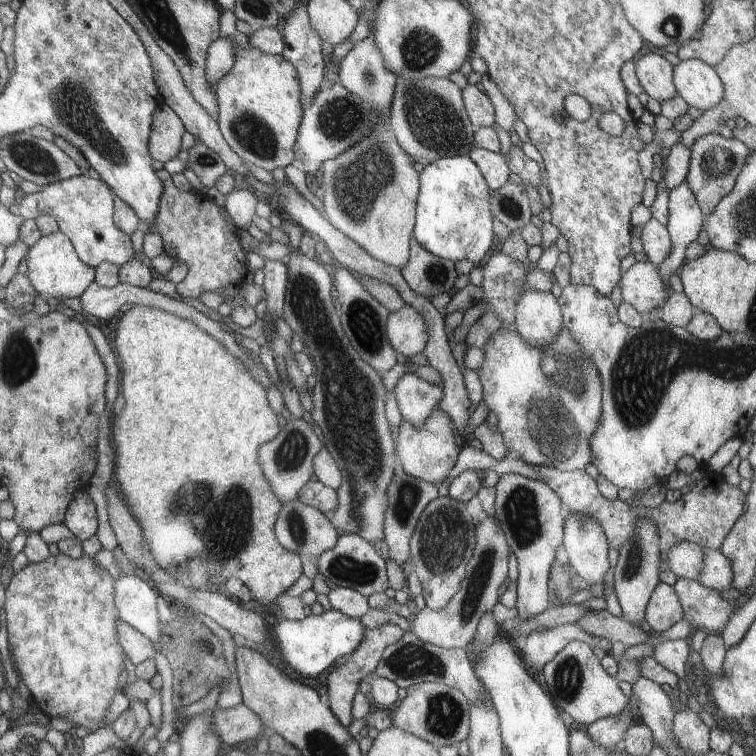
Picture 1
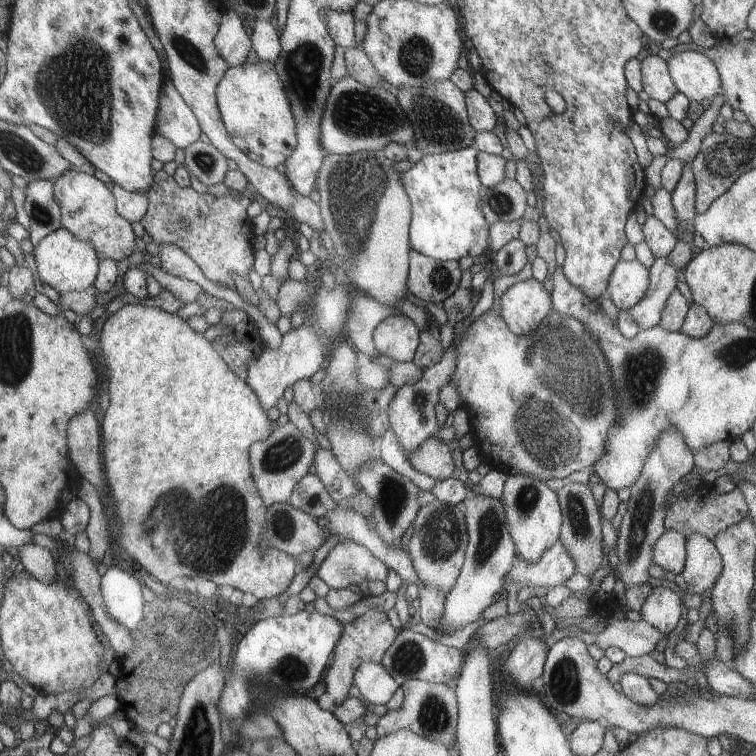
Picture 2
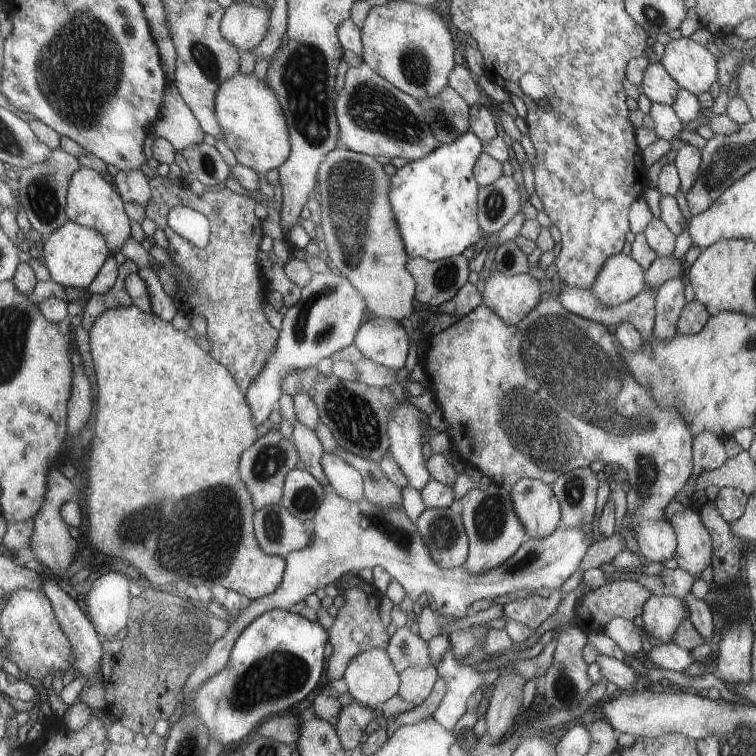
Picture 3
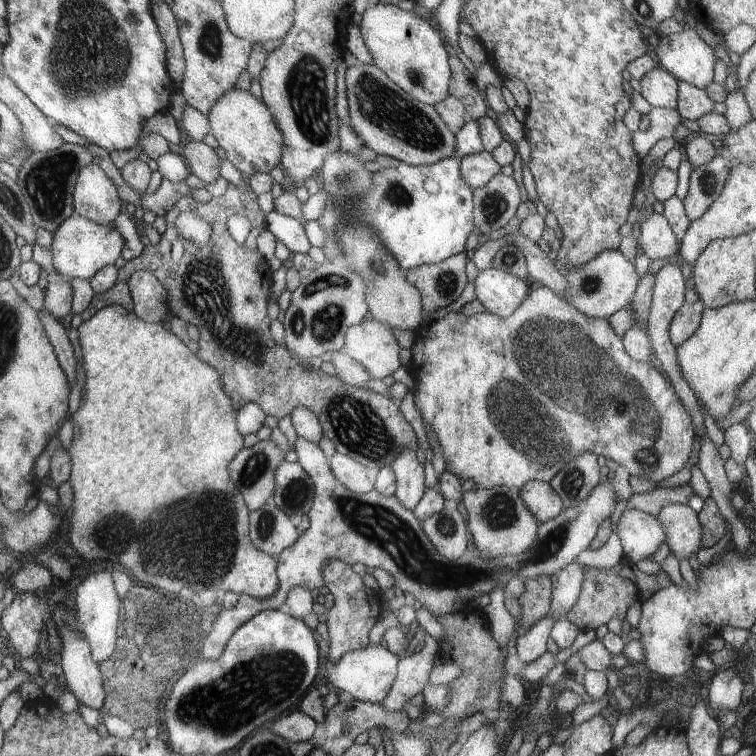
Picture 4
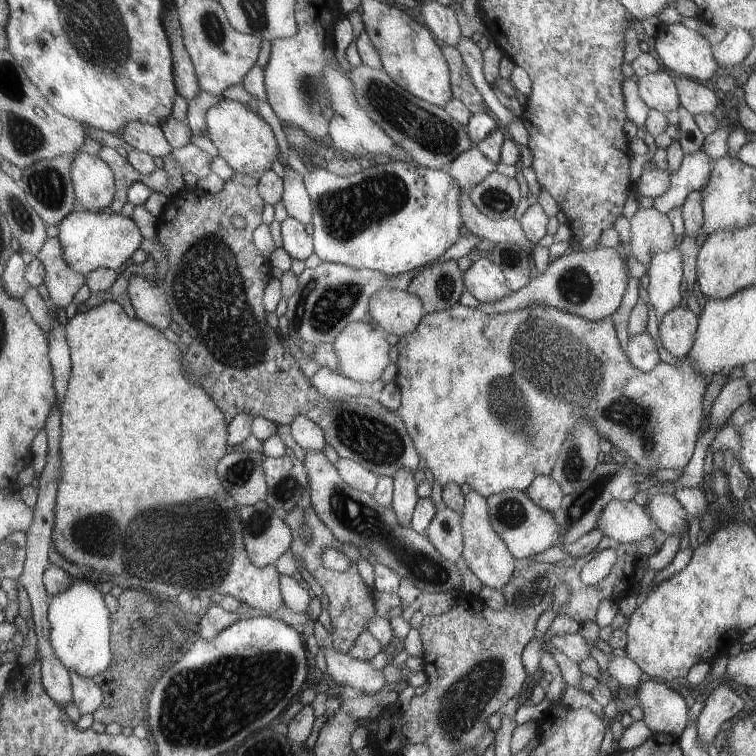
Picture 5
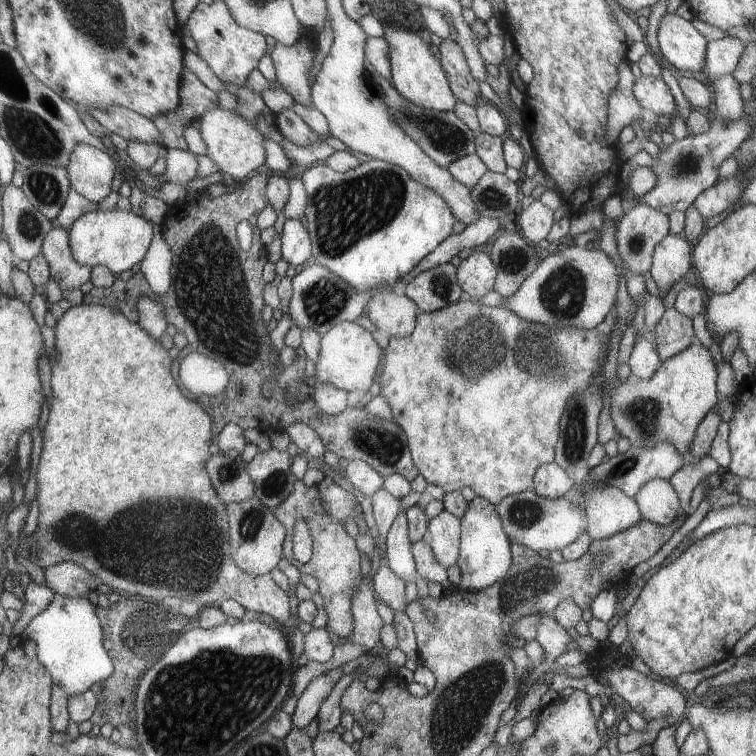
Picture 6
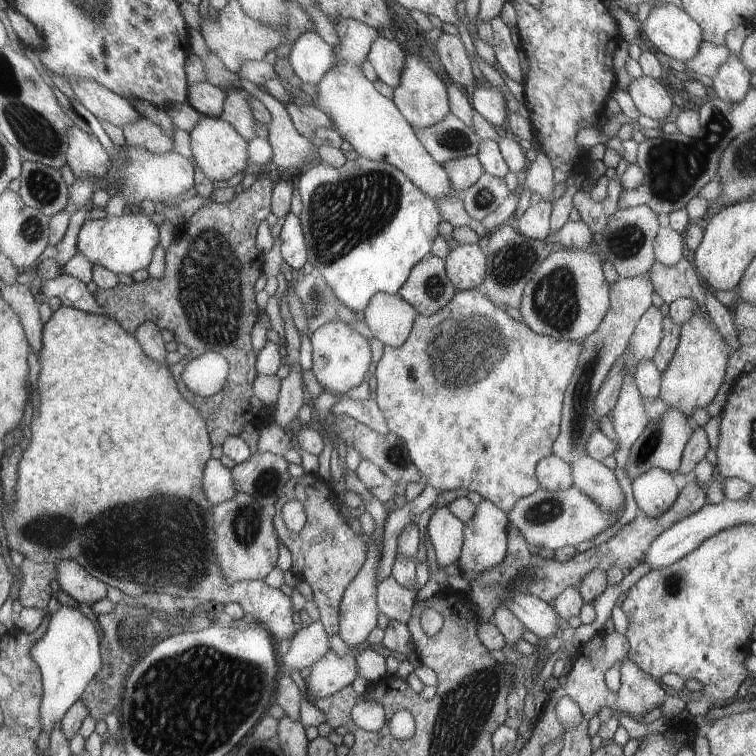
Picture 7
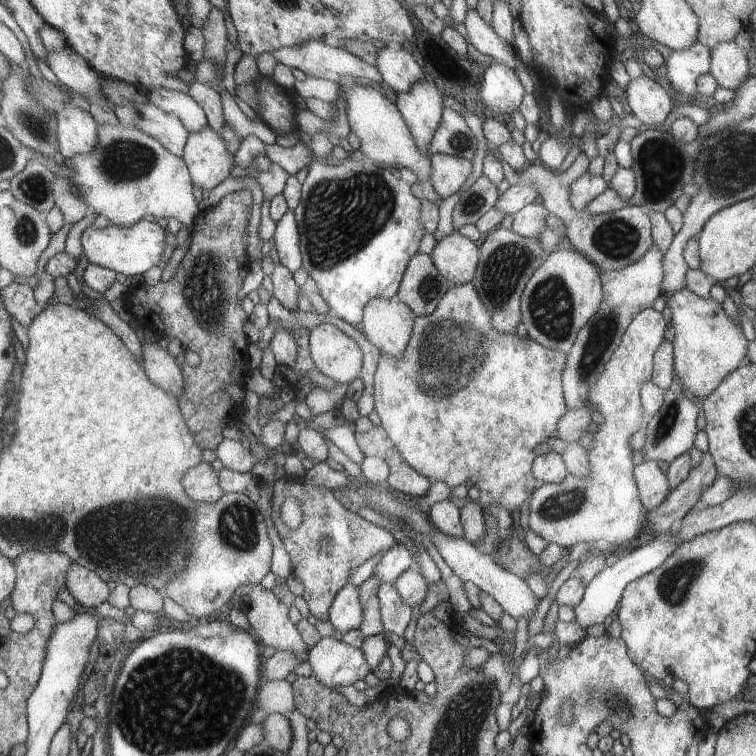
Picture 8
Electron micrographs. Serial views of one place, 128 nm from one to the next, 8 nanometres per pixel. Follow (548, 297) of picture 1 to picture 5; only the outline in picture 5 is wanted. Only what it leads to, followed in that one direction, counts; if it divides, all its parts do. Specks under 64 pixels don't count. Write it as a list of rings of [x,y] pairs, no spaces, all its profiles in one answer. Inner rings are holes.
[[[488,257],[473,262],[464,276],[465,290],[480,302],[496,304],[504,296],[512,294],[504,270]]]

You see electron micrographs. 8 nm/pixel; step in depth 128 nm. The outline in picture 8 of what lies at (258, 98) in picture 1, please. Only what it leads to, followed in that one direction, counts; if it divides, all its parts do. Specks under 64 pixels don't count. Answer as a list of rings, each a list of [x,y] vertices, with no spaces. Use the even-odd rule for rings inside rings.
[[[209,125],[200,128],[198,132],[190,132],[186,141],[183,155],[184,161],[189,166],[190,176],[193,178],[193,186],[198,186],[202,190],[212,190],[223,182],[234,168],[234,156],[226,148],[226,140]]]

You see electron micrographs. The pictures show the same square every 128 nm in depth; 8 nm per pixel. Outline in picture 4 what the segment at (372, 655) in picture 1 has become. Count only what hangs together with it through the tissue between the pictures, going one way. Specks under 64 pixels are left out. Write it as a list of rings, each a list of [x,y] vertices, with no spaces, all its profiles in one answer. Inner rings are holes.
[[[328,560],[324,564],[324,585],[328,587],[328,590],[334,595],[334,605],[329,609],[329,616],[327,621],[327,629],[329,634],[329,656],[333,663],[338,662],[340,658],[348,650],[356,650],[359,648],[366,648],[370,644],[370,630],[374,628],[376,620],[378,620],[378,614],[380,614],[380,606],[383,605],[382,600],[380,602],[370,602],[370,594],[372,590],[368,590],[362,582],[362,578],[352,572],[352,566],[346,564],[346,562],[340,562],[340,560]]]

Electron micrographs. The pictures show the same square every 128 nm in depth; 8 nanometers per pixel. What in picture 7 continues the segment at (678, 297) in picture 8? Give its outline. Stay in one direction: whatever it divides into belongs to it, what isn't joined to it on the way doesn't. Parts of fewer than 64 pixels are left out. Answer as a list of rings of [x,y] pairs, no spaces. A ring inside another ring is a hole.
[[[698,303],[691,316],[679,326],[679,344],[670,365],[661,374],[661,394],[656,401],[643,399],[649,420],[660,417],[670,406],[684,411],[689,418],[697,408],[703,408],[716,396],[724,383],[724,374],[732,348],[719,332],[709,312]]]

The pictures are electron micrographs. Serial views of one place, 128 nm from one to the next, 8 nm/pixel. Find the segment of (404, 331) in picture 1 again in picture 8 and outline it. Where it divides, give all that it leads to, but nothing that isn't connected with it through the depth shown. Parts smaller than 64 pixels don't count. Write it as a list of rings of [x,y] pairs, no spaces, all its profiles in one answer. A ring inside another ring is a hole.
[[[322,323],[309,332],[309,350],[316,368],[328,378],[351,383],[362,366],[358,344],[330,323]]]

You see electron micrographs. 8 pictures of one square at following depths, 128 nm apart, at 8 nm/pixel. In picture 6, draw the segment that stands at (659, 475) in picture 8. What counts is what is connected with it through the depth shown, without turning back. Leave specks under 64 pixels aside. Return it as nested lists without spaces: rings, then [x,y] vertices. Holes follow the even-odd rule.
[[[651,479],[633,498],[643,518],[659,525],[673,523],[682,512],[676,490],[668,479]]]

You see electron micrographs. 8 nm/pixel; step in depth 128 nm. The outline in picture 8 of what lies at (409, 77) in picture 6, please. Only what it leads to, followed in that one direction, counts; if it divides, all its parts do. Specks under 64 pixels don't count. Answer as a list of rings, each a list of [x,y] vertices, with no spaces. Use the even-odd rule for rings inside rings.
[[[424,78],[422,82],[412,84],[410,92],[396,93],[396,106],[399,108],[404,122],[412,134],[416,146],[424,156],[428,154],[428,146],[433,140],[434,132],[441,124],[444,94],[432,82]]]

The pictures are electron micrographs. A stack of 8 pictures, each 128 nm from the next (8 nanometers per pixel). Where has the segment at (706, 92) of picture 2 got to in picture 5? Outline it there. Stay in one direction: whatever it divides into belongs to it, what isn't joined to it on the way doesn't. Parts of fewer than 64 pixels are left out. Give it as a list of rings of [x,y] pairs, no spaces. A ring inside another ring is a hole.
[[[682,23],[661,24],[655,39],[655,49],[662,66],[673,72],[701,82],[712,78],[719,67],[708,39]]]

